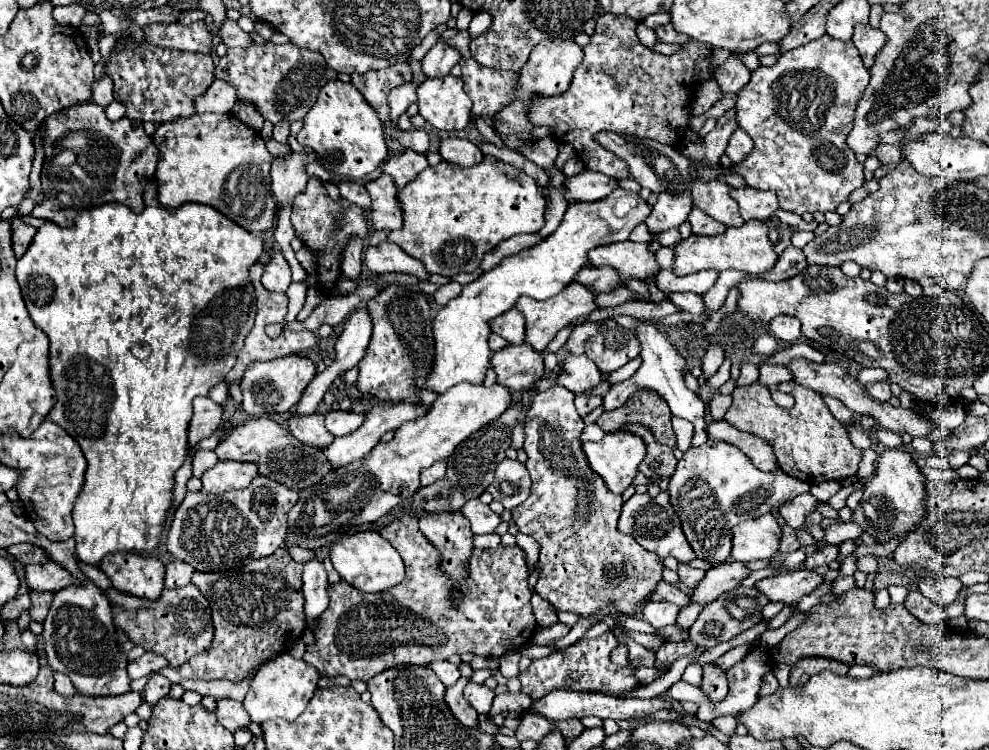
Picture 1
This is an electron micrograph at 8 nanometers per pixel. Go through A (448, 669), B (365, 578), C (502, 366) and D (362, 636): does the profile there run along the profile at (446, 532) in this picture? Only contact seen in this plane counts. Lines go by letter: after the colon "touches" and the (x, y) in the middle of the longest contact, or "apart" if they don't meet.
A: apart
B: apart
C: apart
D: touches (441, 556)

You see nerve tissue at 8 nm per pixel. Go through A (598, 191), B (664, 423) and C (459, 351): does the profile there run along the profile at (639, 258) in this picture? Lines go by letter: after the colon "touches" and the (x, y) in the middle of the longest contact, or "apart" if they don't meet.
A: apart
B: apart
C: touches (603, 245)

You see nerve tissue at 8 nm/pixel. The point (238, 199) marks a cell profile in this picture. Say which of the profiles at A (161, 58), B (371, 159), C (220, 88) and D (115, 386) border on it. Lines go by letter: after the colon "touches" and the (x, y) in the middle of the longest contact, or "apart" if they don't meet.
A: touches (177, 119)
B: apart
C: touches (212, 112)
D: touches (201, 203)

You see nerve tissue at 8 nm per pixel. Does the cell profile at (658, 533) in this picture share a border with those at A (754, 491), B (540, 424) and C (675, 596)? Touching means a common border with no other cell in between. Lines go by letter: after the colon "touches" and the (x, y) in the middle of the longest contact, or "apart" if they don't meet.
A: touches (680, 524)
B: touches (633, 537)
C: apart

